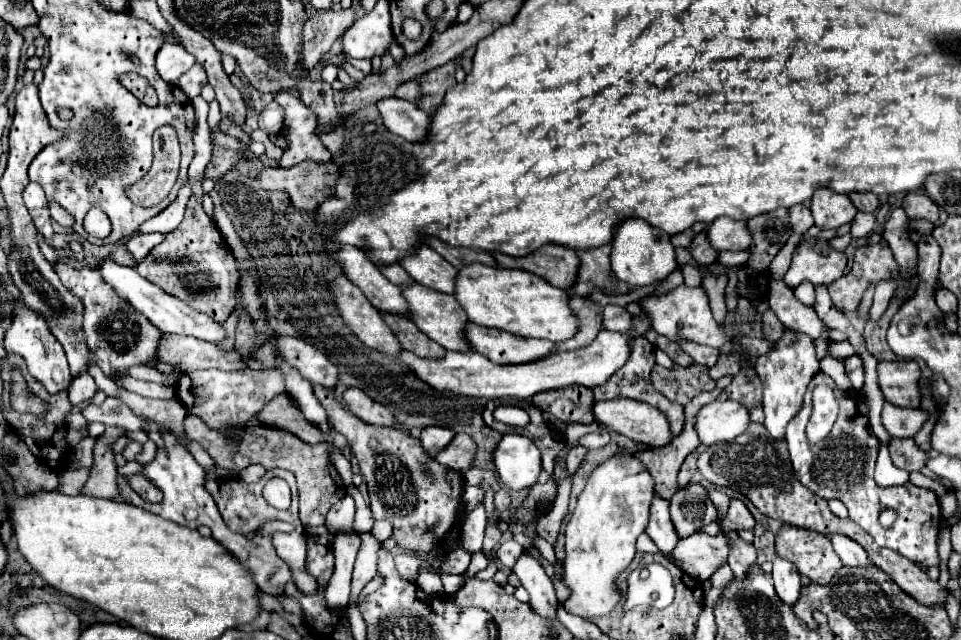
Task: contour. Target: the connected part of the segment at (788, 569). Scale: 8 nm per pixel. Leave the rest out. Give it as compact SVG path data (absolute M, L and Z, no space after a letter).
M774 558L774 588L776 594L780 596L780 600L784 600L784 604L792 606L798 596L800 596L800 574L796 572L794 564L784 560L784 558Z

